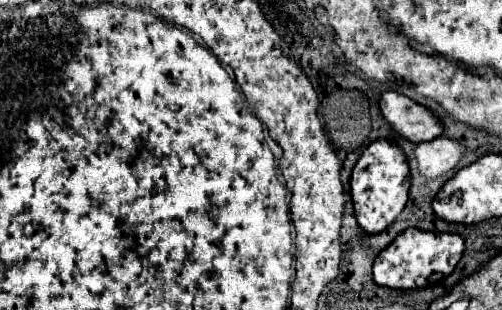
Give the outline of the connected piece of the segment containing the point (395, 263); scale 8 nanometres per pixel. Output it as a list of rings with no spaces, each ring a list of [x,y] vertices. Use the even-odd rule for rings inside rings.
[[[407,229],[397,239],[381,251],[375,259],[373,275],[375,283],[381,287],[395,287],[395,289],[413,289],[425,287],[433,281],[441,281],[443,277],[451,275],[457,267],[465,249],[465,241],[457,233],[439,233],[439,231],[421,231],[421,229]]]

